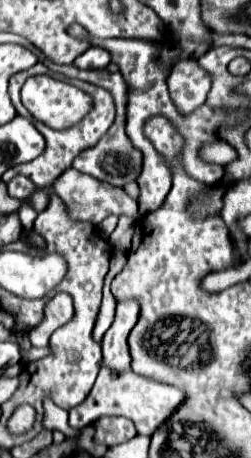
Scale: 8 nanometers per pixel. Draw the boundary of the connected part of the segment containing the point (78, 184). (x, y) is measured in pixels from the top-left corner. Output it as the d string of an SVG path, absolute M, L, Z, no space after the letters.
M67 169L65 173L61 173L55 179L53 191L65 201L65 205L69 209L69 215L77 221L89 221L93 225L99 225L109 215L129 215L133 219L137 217L137 201L133 197L129 197L121 187L107 185L103 181L97 181L91 175L77 173L75 169Z

